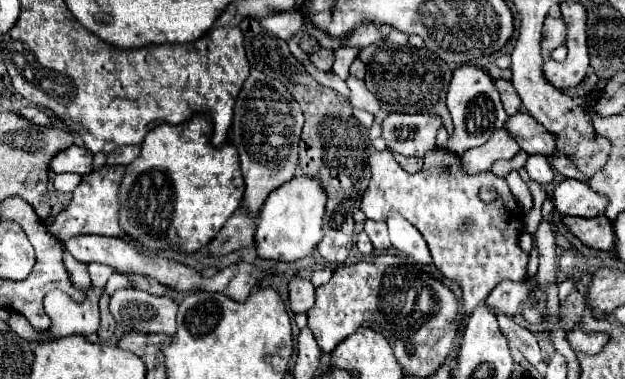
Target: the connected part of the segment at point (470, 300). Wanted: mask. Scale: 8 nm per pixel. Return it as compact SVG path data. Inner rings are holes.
M437 147L425 153L423 169L417 173L407 173L387 149L373 149L369 153L369 167L373 177L361 199L361 211L367 215L367 219L385 221L391 211L401 213L425 237L433 255L433 263L443 273L443 277L455 281L461 287L465 315L455 337L453 351L457 353L467 317L479 303L487 299L493 287L505 279L525 279L529 255L519 247L525 213L509 191L505 179L493 175L491 171L473 175L467 173L459 155L447 149ZM479 187L495 187L499 191L499 199L489 205L479 201Z

